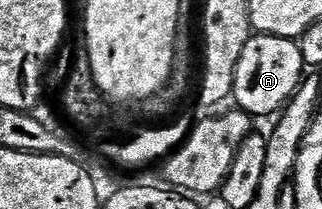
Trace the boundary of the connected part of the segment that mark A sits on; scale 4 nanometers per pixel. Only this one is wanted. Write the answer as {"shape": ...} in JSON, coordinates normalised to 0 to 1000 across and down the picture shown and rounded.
{"shape":[[[811,163],[780,167],[733,306],[720,478],[739,493],[730,502],[780,565],[839,550],[848,560],[873,541],[901,474],[913,464],[950,340],[950,301],[932,258],[925,191]]]}

